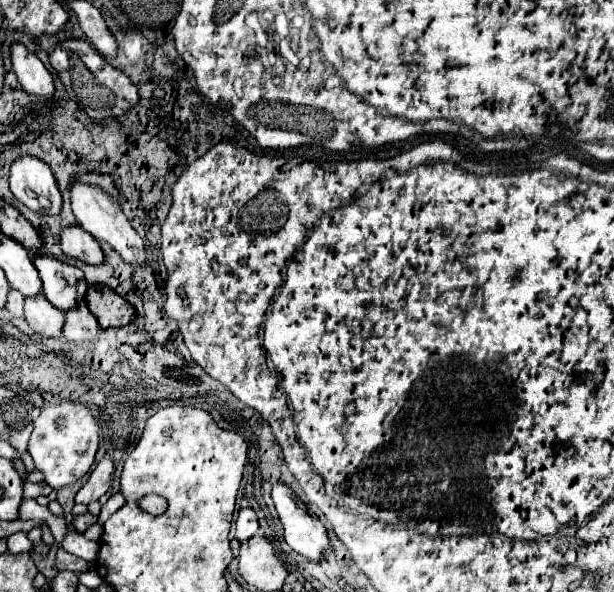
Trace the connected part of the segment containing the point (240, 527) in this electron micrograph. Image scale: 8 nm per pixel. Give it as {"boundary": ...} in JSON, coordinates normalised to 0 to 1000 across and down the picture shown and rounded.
{"boundary":[[[393,858],[386,868],[386,912],[389,916],[402,916],[422,892],[419,882],[419,868],[409,858]]]}

